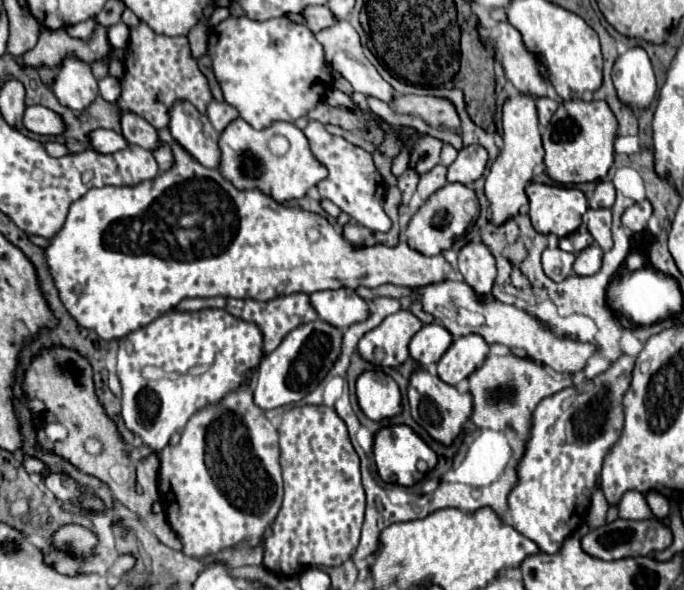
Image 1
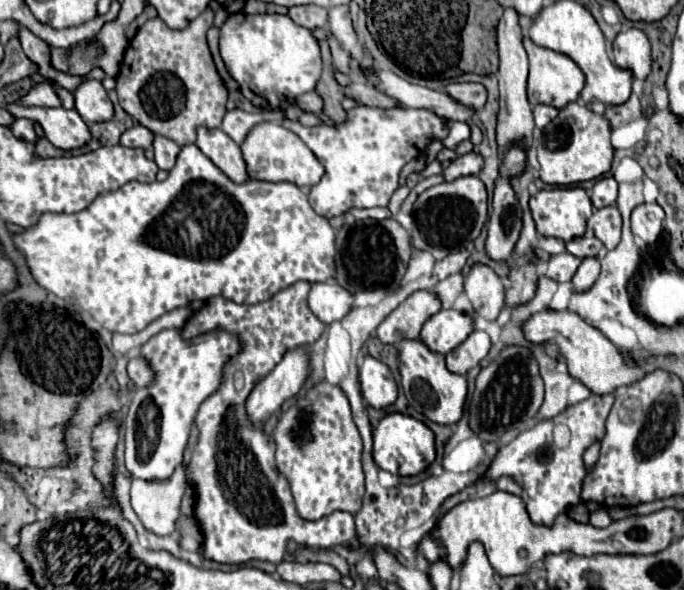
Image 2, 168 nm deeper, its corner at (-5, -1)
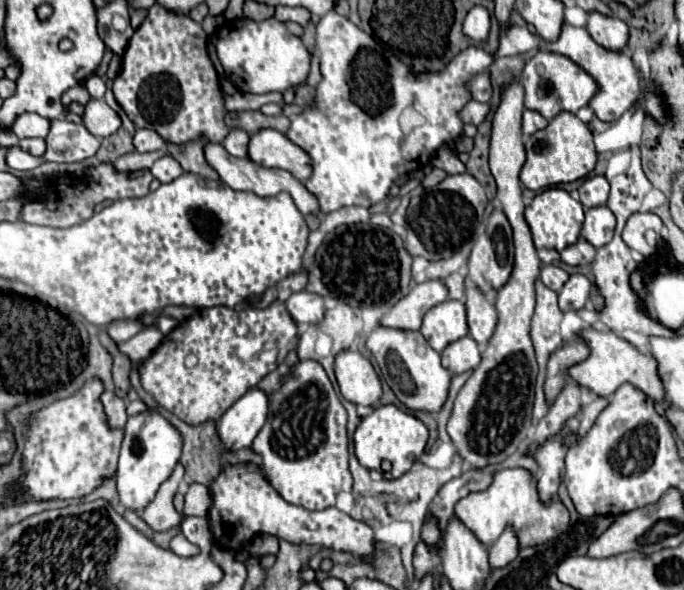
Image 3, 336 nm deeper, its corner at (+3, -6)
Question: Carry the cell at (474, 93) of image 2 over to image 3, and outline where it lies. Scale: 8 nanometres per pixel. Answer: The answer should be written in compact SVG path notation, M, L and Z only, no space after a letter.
M480 73L476 75L472 81L468 81L468 89L472 93L472 99L480 101L480 103L486 103L492 95L492 87L490 87L490 79L486 73Z

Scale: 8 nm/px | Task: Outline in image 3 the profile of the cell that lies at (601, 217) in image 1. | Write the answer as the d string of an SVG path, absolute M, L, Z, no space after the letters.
M602 205L602 207L592 207L586 211L586 219L582 225L582 237L592 243L596 249L612 241L616 227L616 217L612 217L612 211Z

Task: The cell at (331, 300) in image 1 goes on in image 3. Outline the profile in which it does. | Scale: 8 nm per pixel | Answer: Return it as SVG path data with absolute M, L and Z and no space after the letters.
M298 291L298 293L294 293L286 301L286 307L288 307L292 319L298 325L320 323L324 319L324 313L326 313L324 297L320 297L318 293L310 293L310 291Z

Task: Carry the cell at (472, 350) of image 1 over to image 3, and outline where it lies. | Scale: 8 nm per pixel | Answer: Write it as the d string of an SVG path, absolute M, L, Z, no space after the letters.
M470 335L450 343L444 351L442 351L442 365L452 373L464 373L468 369L474 369L480 363L480 349L476 345L476 341L472 341Z

